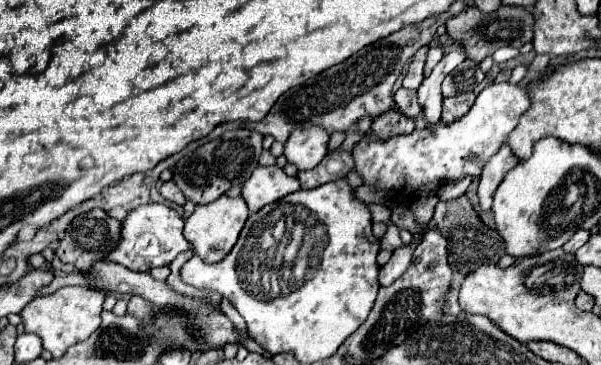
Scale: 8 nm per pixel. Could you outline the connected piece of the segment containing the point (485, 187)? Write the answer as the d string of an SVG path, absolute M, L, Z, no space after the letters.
M503 144L503 148L499 148L499 152L495 152L495 156L491 156L491 160L485 164L485 168L481 172L481 182L477 188L481 210L485 210L485 212L491 210L491 200L493 200L495 188L499 186L503 176L517 164L519 164L519 158L505 144Z

